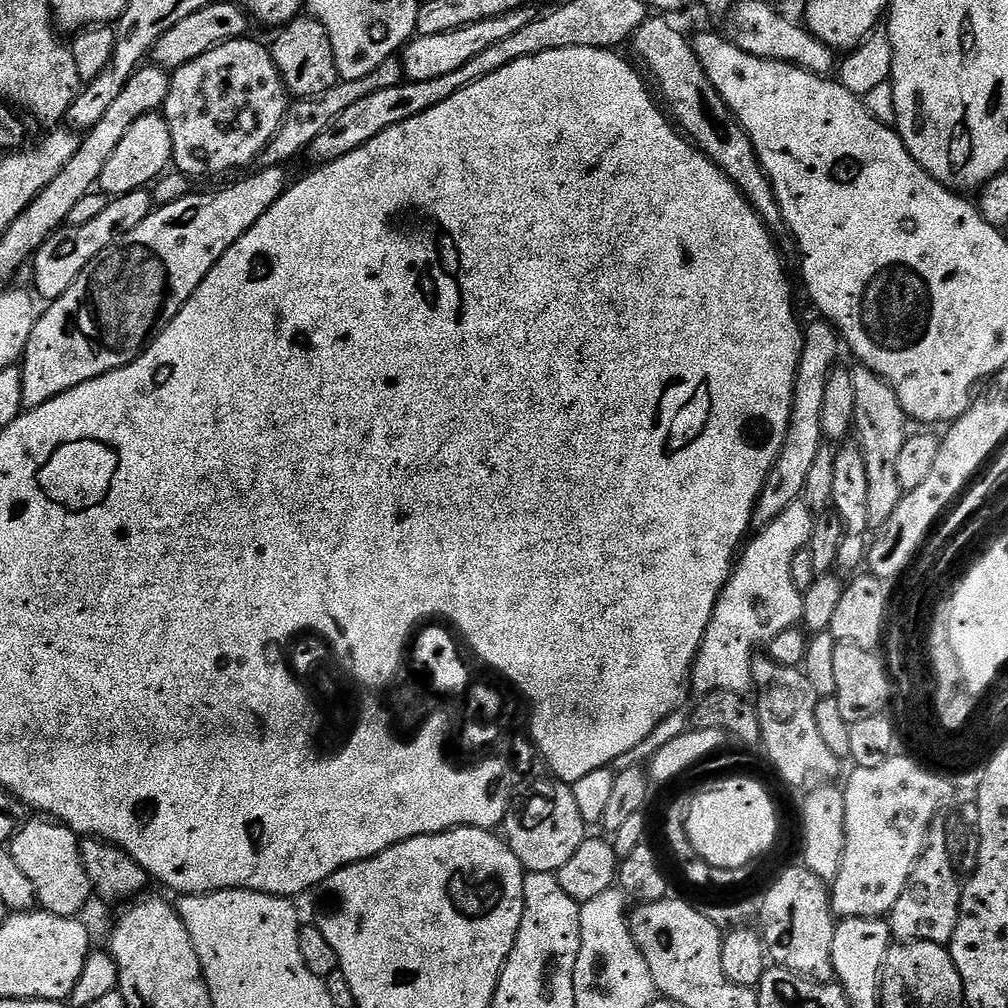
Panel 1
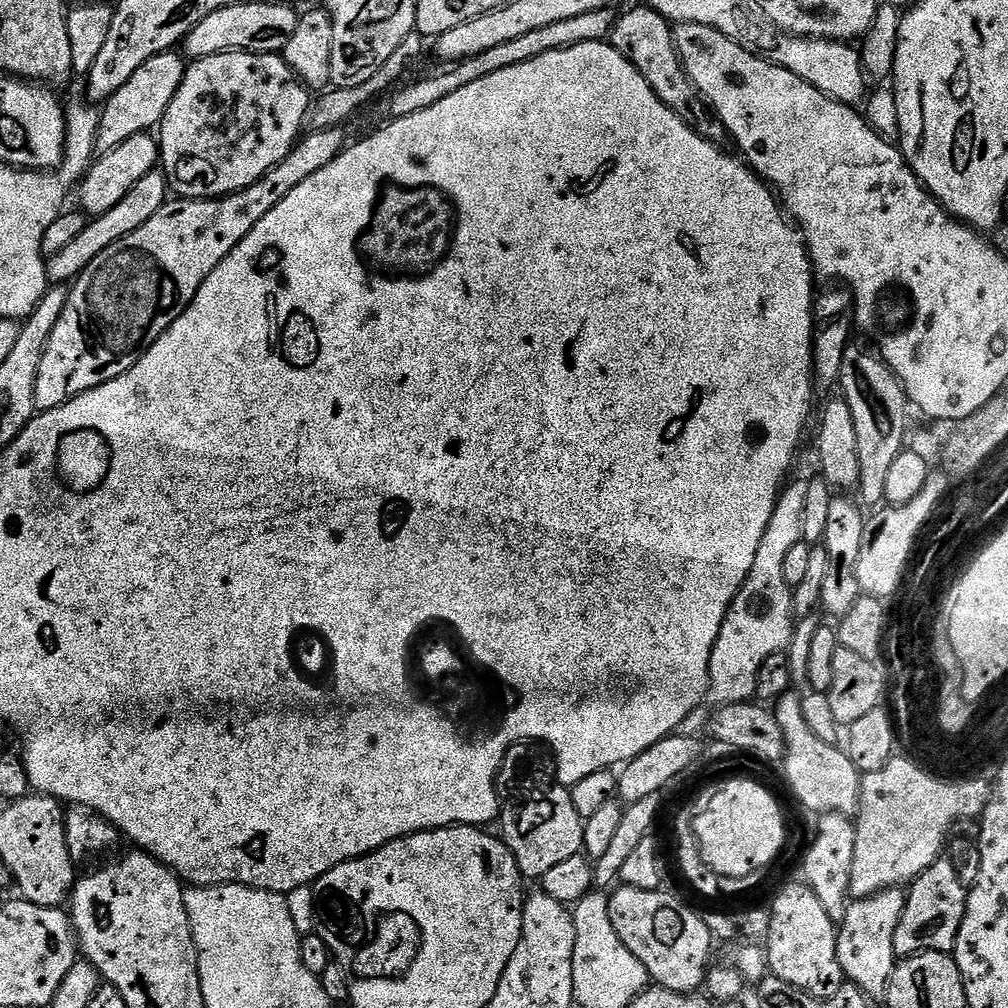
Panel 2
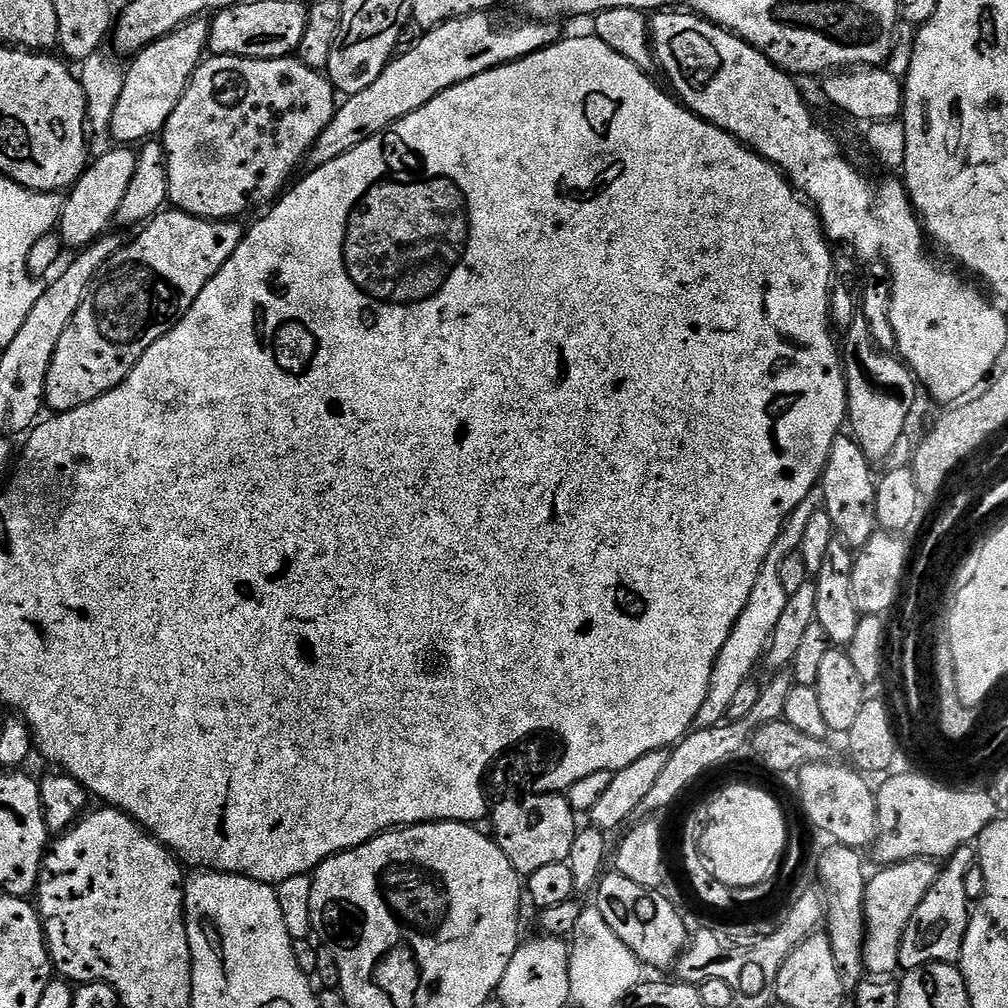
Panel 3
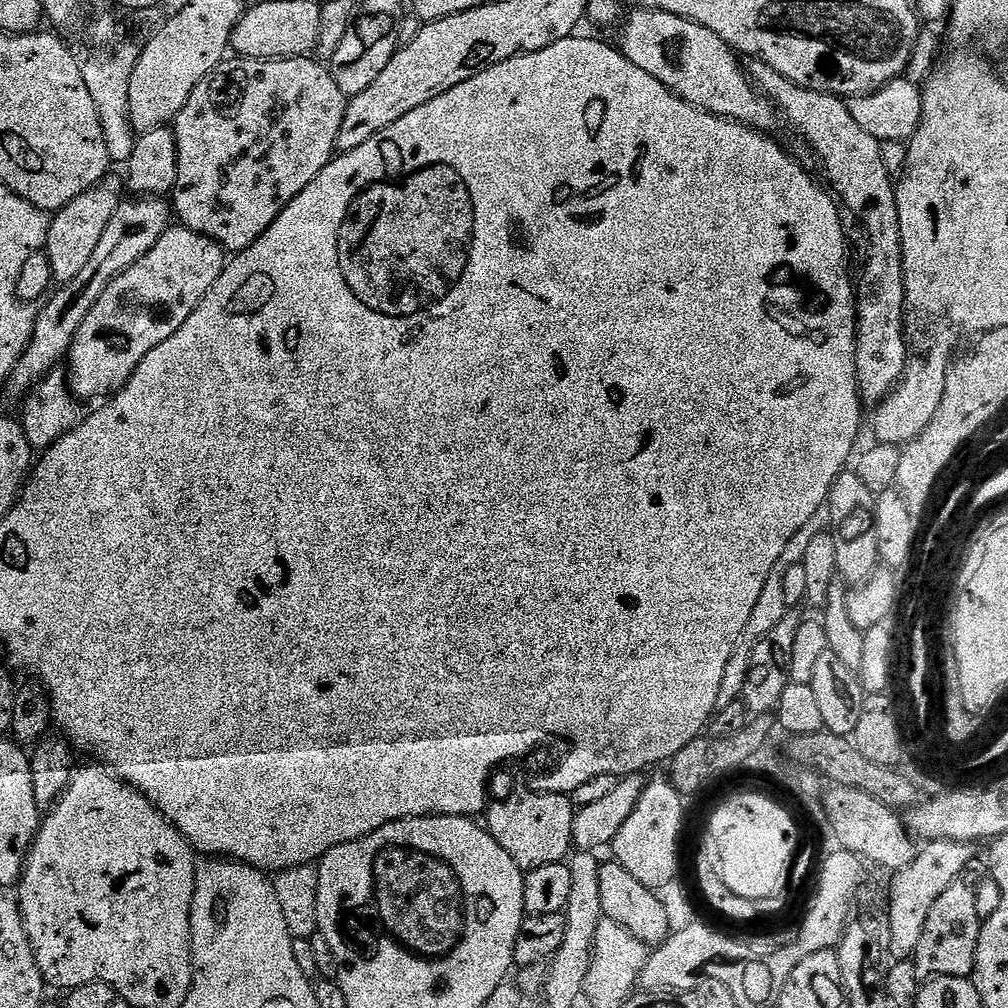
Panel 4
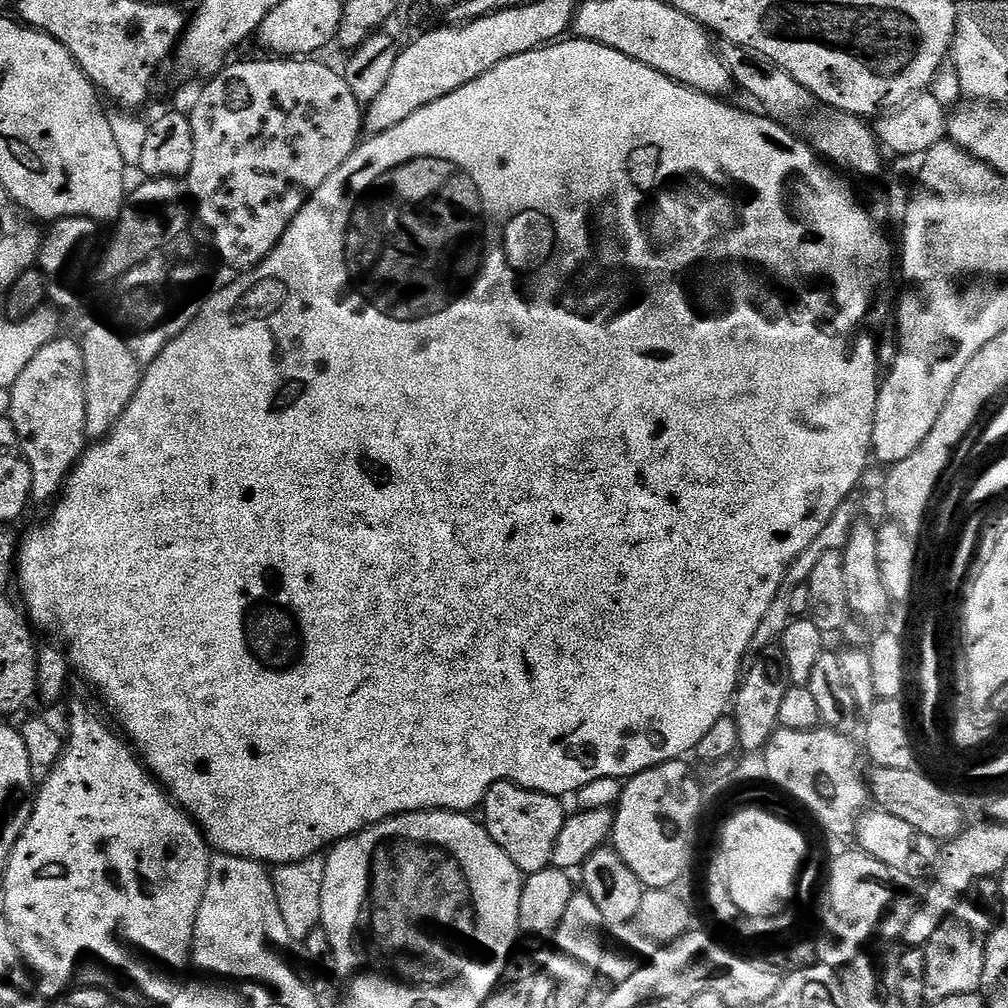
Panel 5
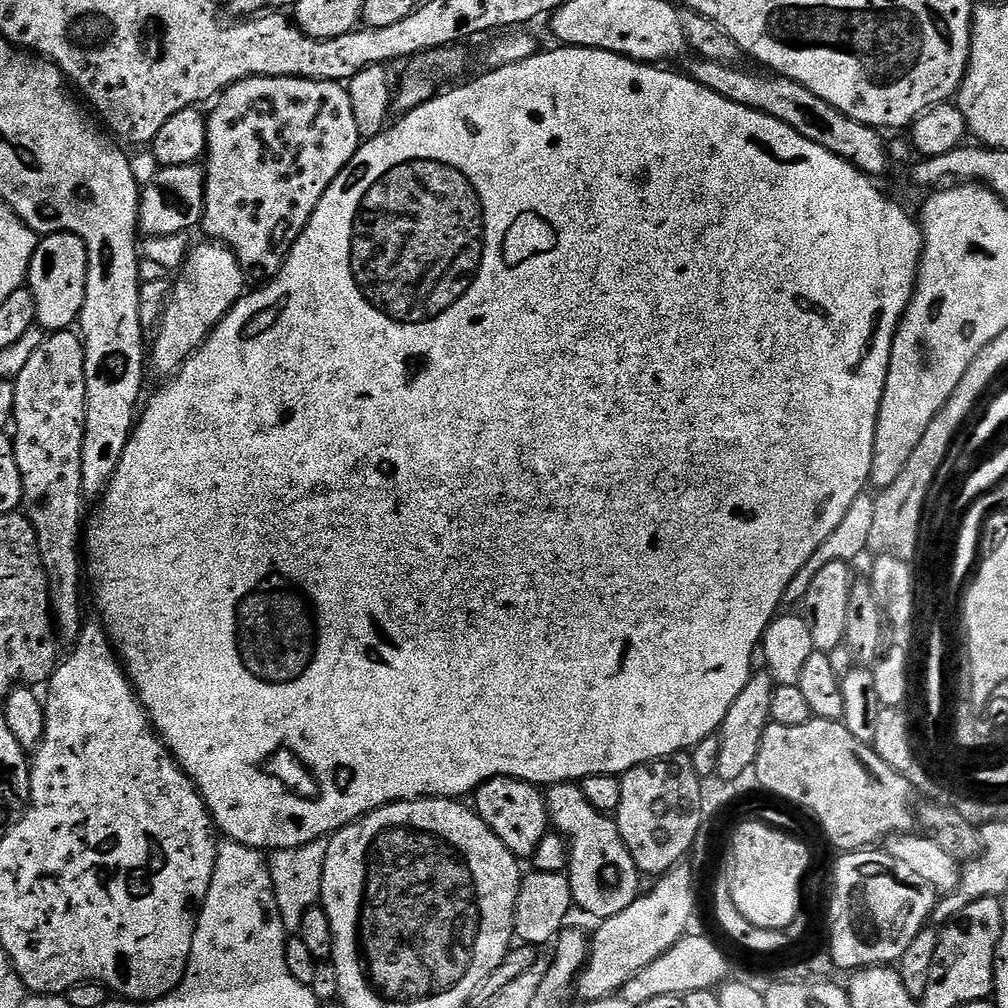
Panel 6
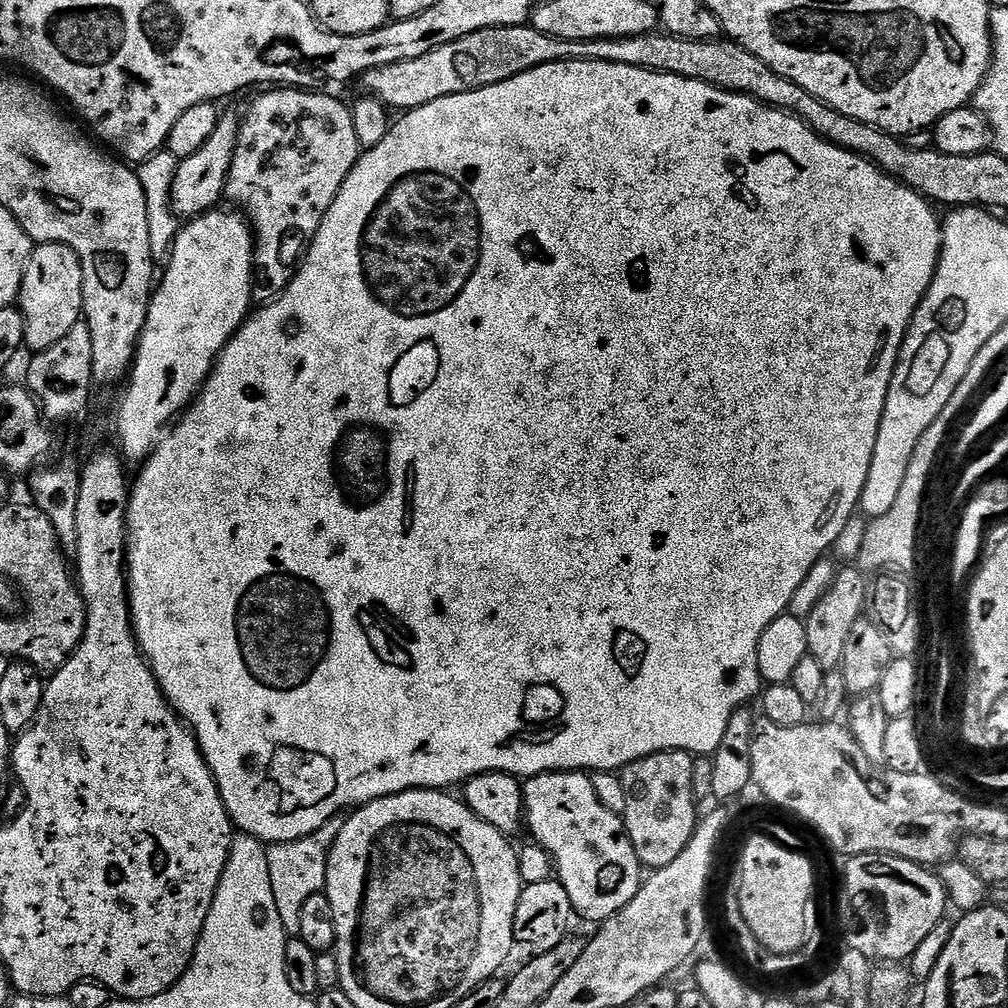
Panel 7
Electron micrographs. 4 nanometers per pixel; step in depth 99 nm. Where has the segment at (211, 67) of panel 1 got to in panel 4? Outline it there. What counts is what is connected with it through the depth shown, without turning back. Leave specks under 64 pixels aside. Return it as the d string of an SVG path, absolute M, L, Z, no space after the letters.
M228 58L223 64L219 64L209 76L202 78L198 86L194 86L194 94L190 94L186 106L182 106L182 110L176 115L174 121L174 131L178 142L178 182L170 193L170 203L174 209L175 219L183 227L218 241L229 253L235 254L246 250L258 237L266 234L274 218L278 218L278 214L282 214L282 210L286 210L286 206L290 206L290 202L294 202L294 198L298 198L298 194L302 194L302 190L306 190L306 186L310 186L310 182L314 182L314 178L318 178L318 174L322 174L324 167L334 159L337 155L338 134L342 130L342 122L348 109L348 100L342 94L342 90L338 90L338 82L332 77L331 71L325 65L323 68L319 64L321 63L319 59L316 59L317 61L312 59Z

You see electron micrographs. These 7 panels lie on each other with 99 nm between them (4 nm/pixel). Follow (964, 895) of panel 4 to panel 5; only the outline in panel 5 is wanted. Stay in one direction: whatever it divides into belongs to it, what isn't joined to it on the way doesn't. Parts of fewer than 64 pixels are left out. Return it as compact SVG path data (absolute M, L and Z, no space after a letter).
M961 902L952 909L950 915L944 919L942 926L930 934L927 944L923 945L926 954L926 994L925 1001L941 1000L954 994L979 993L982 982L982 966L986 966L986 946L988 945L988 933L992 931L993 921L988 921L988 916L976 904Z

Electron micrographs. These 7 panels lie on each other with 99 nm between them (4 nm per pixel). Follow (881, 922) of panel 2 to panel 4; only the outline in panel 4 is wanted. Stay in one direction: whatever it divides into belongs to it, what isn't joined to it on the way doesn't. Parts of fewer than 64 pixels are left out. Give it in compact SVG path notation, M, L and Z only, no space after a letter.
M966 840L927 841L914 862L891 877L886 915L890 926L888 951L893 961L908 962L915 957L918 941L922 938L922 926L926 926L926 918L930 918L930 906L938 902L938 897L942 895L942 890L946 890L946 886L965 875L968 863L976 856L972 848L975 847Z

